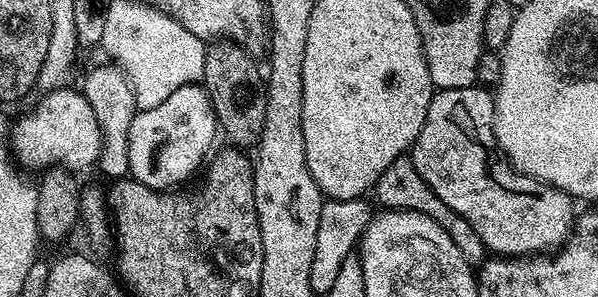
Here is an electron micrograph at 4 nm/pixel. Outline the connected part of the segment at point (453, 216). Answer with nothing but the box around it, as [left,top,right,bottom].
[372,157,488,269]

